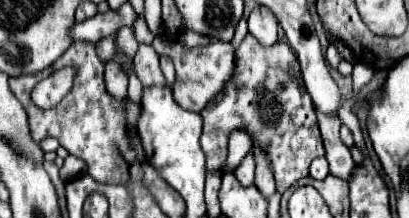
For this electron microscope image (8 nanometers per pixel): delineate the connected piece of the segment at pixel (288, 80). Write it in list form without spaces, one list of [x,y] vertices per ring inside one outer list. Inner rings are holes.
[[[252,34],[238,46],[238,68],[234,70],[230,84],[206,104],[200,112],[204,120],[202,130],[202,150],[206,152],[206,170],[212,174],[234,172],[226,166],[228,158],[228,136],[232,130],[244,128],[252,134],[252,144],[264,148],[270,158],[276,192],[284,194],[294,182],[308,176],[310,162],[324,156],[324,146],[318,130],[318,118],[314,106],[306,106],[302,100],[302,74],[296,56],[284,42],[274,44],[274,48],[262,48]],[[214,124],[218,124],[218,136],[214,136]],[[264,130],[264,132],[258,132]],[[218,148],[220,152],[214,152]]]

